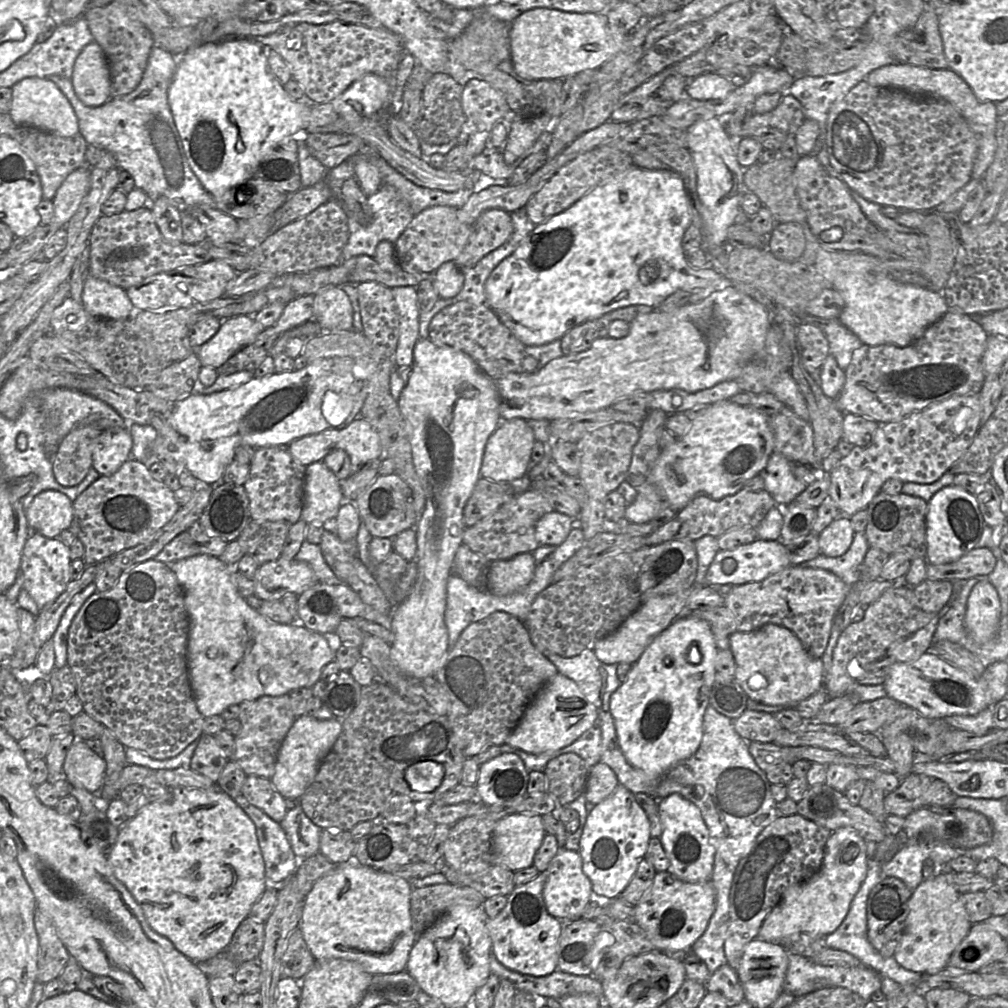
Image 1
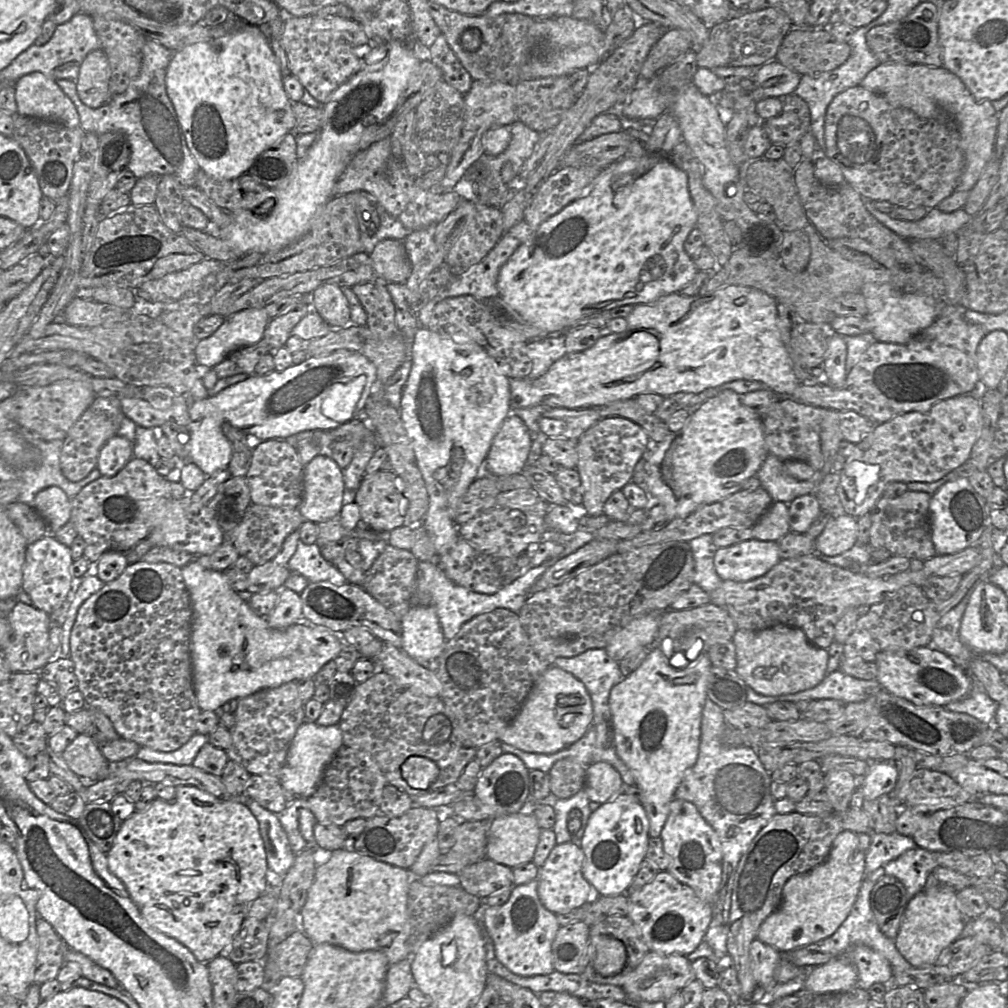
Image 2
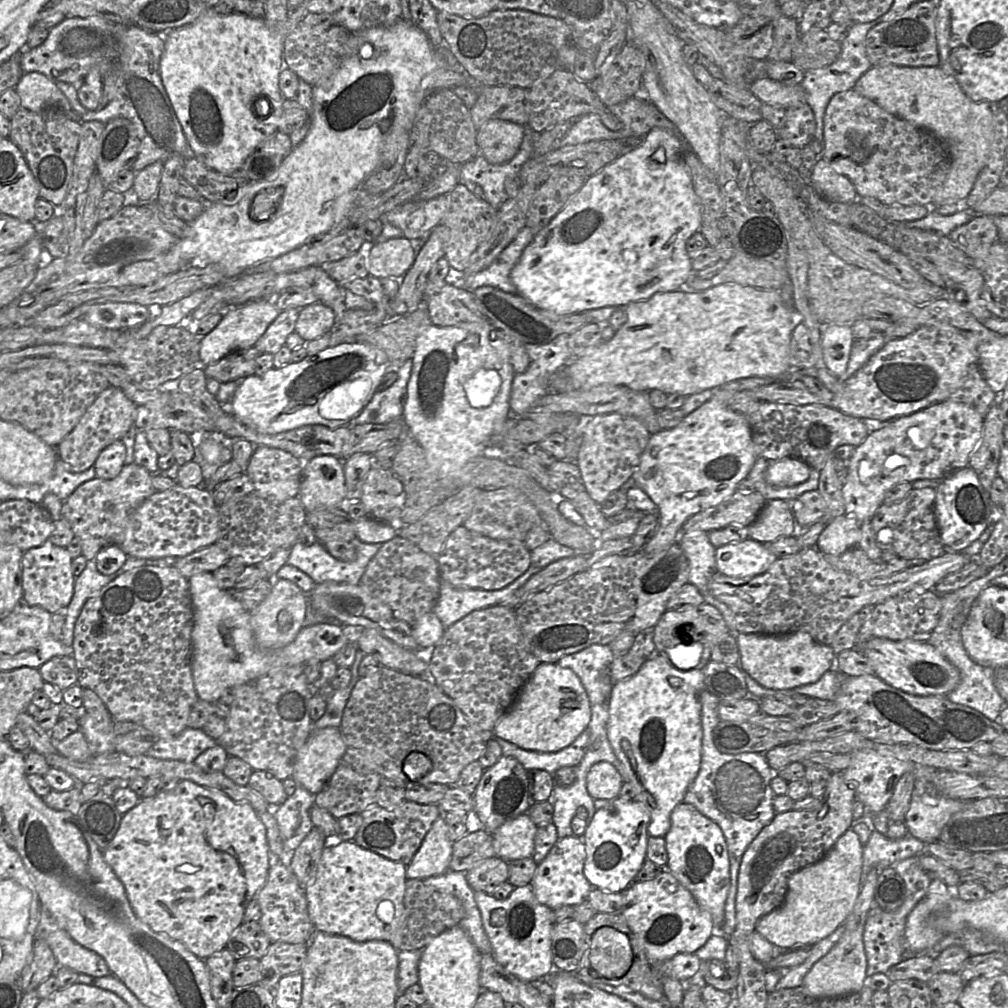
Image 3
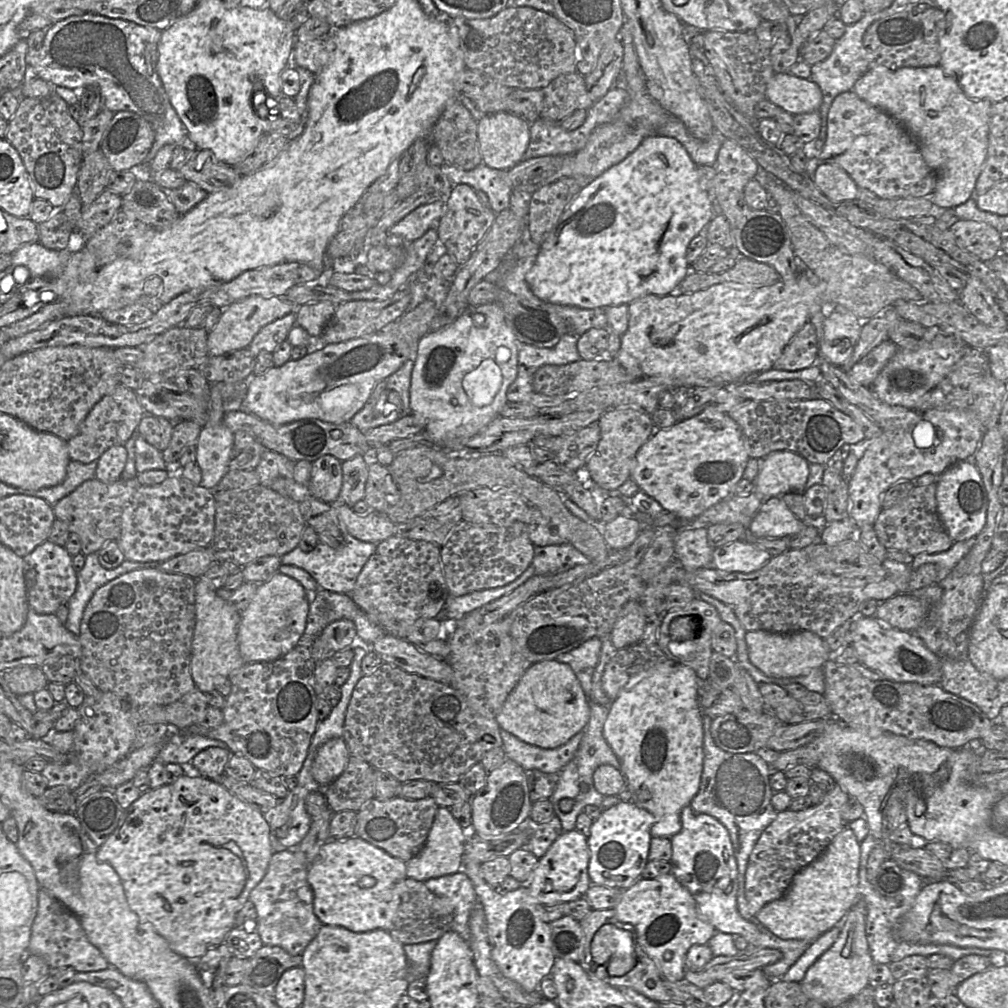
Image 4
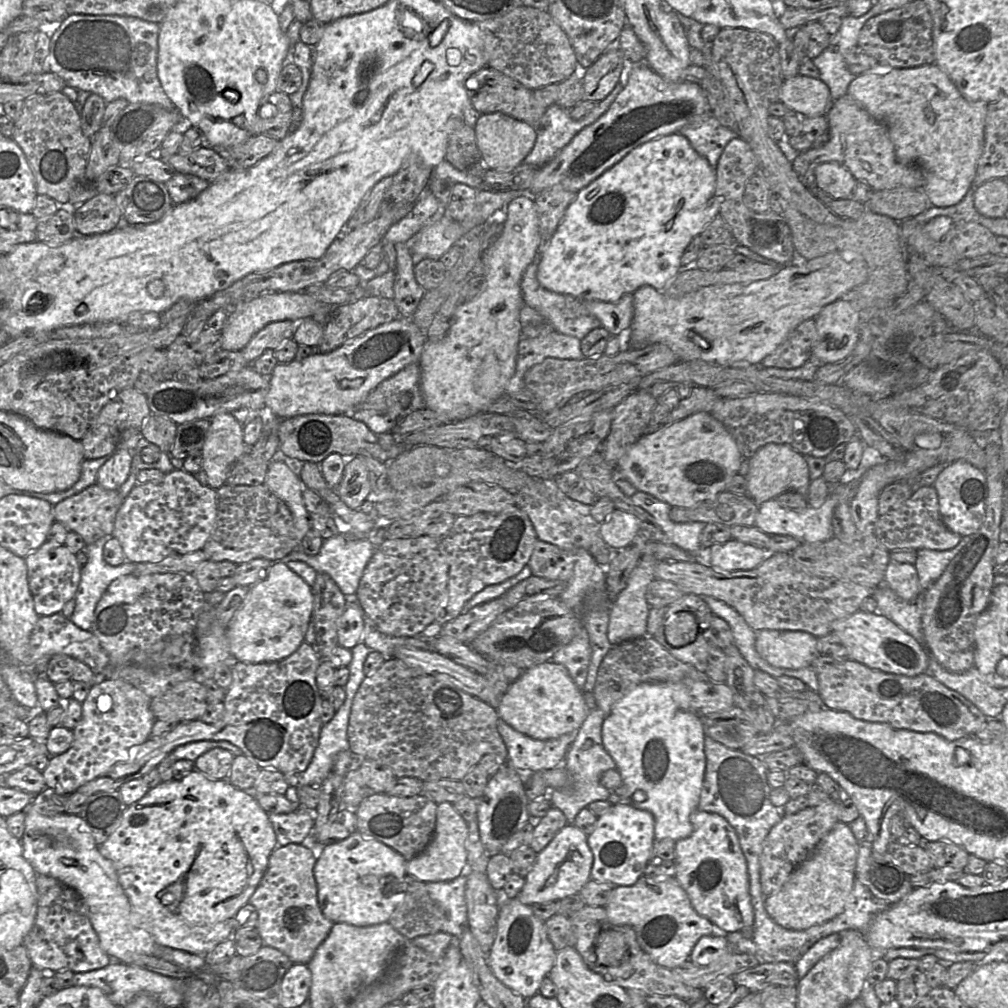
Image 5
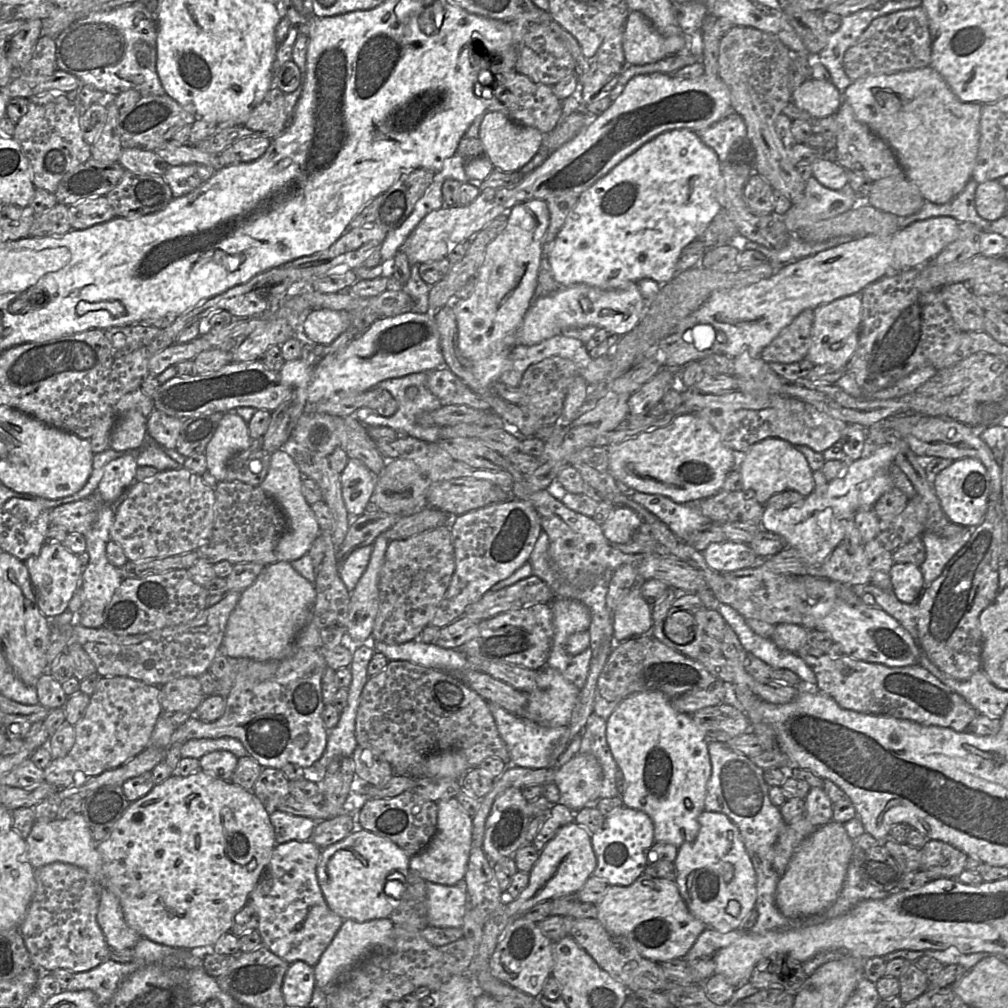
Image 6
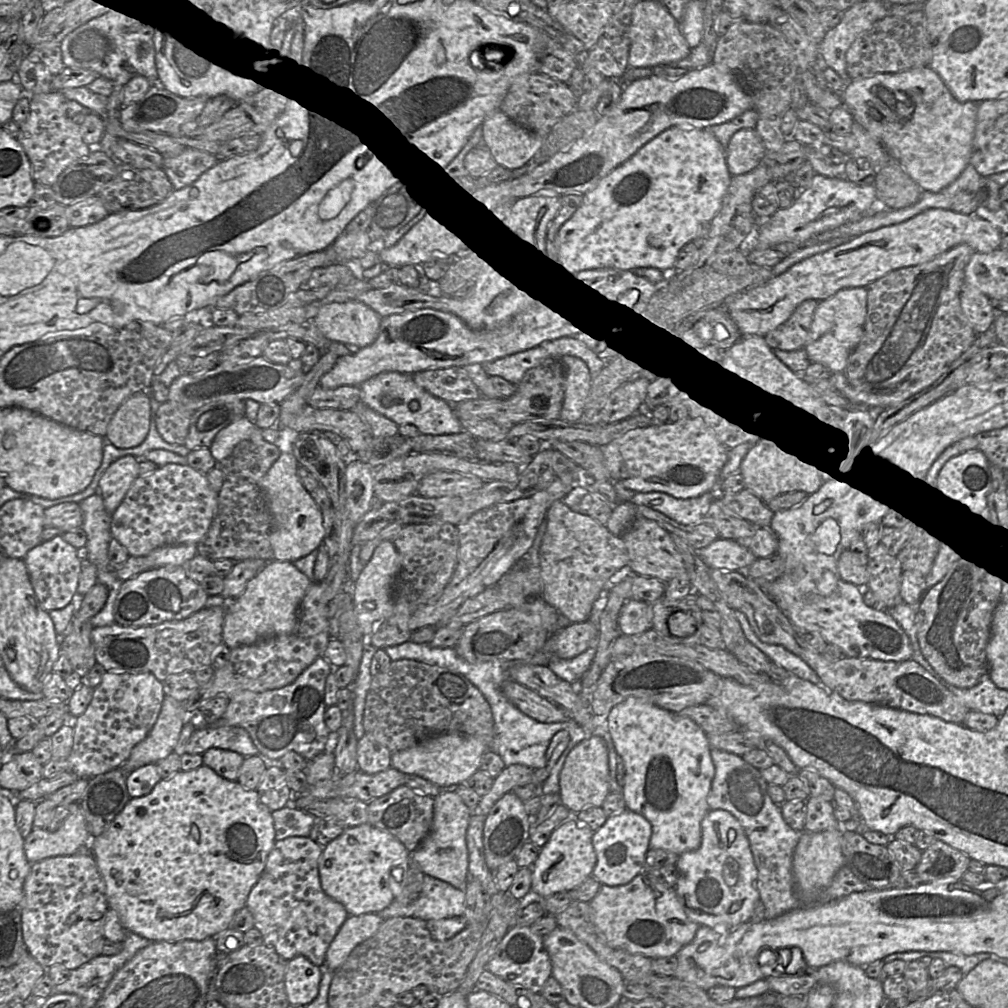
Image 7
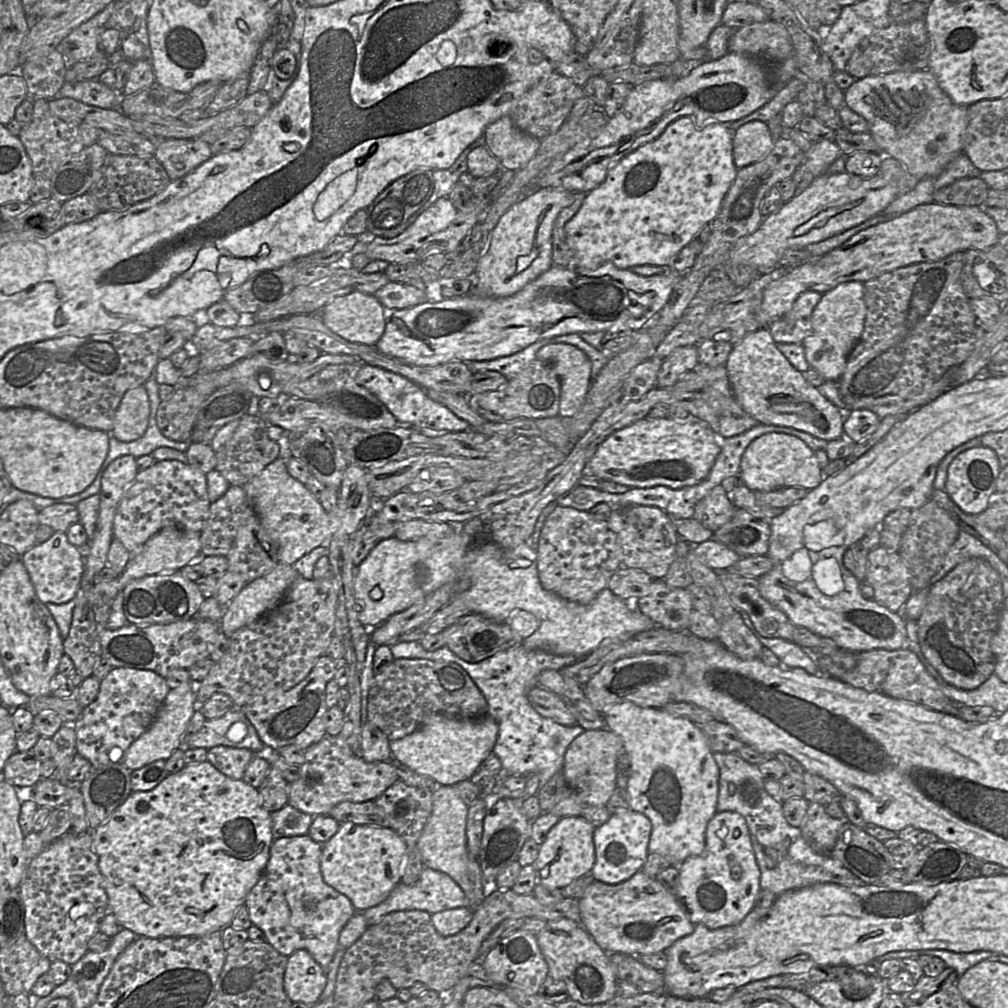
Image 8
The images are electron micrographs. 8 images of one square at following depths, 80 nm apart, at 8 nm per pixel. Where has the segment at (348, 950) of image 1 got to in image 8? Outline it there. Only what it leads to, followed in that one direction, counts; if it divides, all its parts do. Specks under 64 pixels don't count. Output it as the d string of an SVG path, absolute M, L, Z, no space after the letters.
M340 823L336 834L322 846L322 877L327 885L350 899L356 912L363 912L383 902L402 880L407 852L404 840L389 827Z

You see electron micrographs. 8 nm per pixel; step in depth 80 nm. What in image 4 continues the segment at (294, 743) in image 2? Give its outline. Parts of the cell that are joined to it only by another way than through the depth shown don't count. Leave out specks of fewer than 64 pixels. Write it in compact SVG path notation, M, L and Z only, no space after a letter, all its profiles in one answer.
M343 737L332 738L318 747L311 771L320 789L324 789L343 773L350 756Z

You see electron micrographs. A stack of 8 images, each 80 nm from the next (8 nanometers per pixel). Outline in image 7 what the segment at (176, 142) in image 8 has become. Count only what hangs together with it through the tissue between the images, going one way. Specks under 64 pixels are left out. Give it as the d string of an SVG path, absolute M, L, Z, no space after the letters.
M190 147L178 156L163 158L163 170L174 190L191 185L218 162L215 155Z

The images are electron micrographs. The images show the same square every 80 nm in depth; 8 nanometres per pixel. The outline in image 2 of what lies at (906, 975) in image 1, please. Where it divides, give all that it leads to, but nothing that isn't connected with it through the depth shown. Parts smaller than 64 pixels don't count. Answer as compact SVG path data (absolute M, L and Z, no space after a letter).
M879 867L873 873L865 876L860 886L859 893L852 909L840 927L829 937L818 942L823 951L830 953L833 957L841 956L854 946L865 945L884 956L892 967L892 974L900 974L909 969L911 965L896 949L893 940L887 938L879 929L874 914L870 908L870 894L877 881L884 875L884 868Z

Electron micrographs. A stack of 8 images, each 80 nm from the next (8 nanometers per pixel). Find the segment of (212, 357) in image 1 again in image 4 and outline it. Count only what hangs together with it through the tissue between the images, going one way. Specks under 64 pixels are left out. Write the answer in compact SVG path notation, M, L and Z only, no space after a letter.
M250 296L238 301L223 310L222 316L208 334L207 349L209 356L220 356L226 353L246 349L254 337L263 327L291 312L296 312L297 307L283 296Z

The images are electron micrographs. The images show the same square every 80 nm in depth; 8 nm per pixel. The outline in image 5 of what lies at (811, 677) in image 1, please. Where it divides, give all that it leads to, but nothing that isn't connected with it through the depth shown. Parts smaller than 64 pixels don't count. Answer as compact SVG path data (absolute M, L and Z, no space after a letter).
M768 629L756 632L756 651L772 666L800 669L811 666L819 655L817 637L806 631Z

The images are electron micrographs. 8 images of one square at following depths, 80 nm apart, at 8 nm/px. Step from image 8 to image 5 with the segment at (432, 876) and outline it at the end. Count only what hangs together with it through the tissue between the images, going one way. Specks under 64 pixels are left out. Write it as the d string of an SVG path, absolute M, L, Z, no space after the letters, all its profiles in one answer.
M463 873L450 881L426 882L430 897L445 911L446 920L442 931L459 939L468 927L465 898L467 876Z

